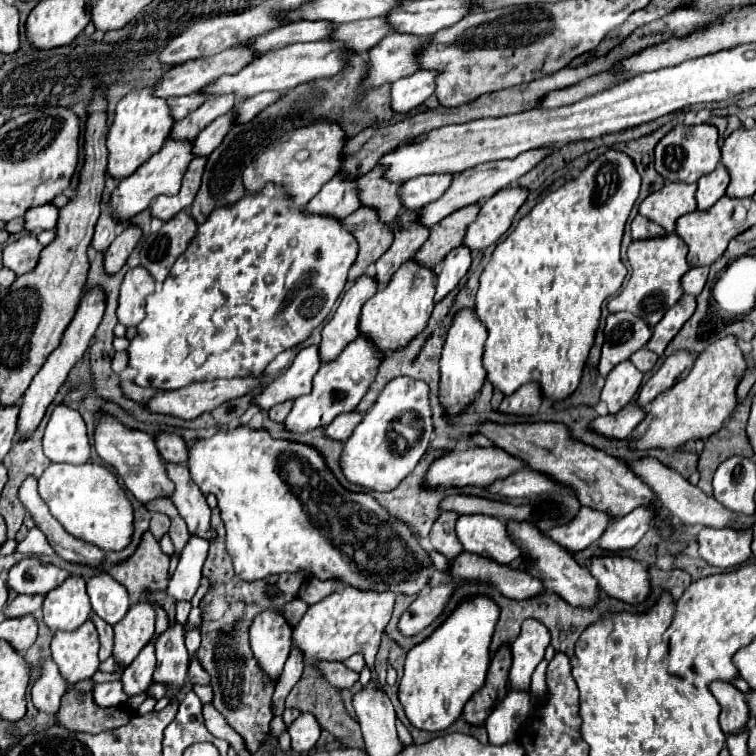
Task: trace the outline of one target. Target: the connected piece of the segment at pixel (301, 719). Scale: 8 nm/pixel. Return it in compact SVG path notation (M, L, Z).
M302 712L290 726L288 734L292 738L292 750L294 752L308 752L316 740L320 738L320 724L314 714Z

